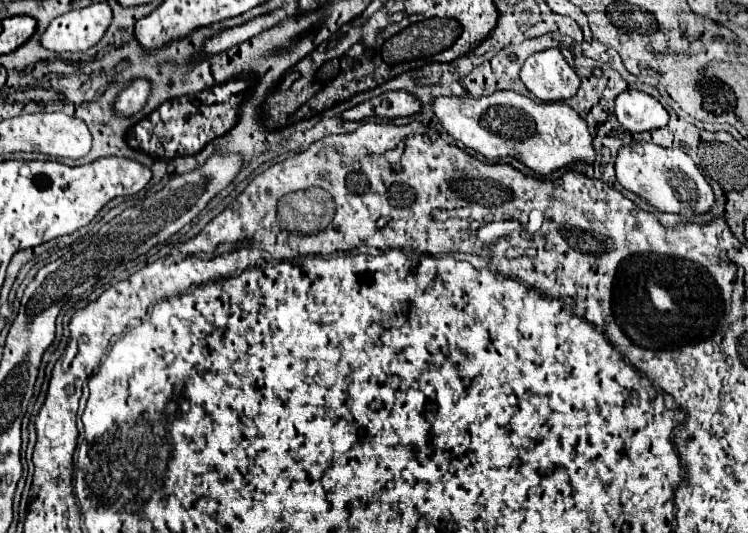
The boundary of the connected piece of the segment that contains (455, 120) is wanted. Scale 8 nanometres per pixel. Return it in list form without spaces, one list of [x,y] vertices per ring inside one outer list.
[[[494,91],[486,97],[436,97],[432,111],[448,135],[488,161],[516,157],[540,175],[566,167],[572,161],[592,161],[592,137],[580,115],[566,103],[536,103],[514,91]]]

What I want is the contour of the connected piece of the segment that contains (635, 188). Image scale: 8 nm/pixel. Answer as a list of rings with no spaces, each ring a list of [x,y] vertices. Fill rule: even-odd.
[[[630,143],[620,147],[616,155],[616,179],[618,183],[652,203],[658,211],[680,213],[692,217],[694,213],[706,213],[714,203],[714,193],[708,181],[702,177],[694,161],[680,149],[668,149],[654,143]]]

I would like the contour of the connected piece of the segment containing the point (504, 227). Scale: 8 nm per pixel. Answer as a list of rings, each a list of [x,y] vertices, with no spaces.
[[[518,220],[487,223],[477,231],[477,237],[481,242],[489,244],[504,235],[510,235],[519,226],[522,227],[522,223]]]

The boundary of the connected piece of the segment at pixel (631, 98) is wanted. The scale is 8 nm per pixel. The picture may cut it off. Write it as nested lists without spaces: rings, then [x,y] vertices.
[[[622,91],[616,97],[616,117],[620,125],[632,133],[652,131],[668,123],[666,107],[642,91]]]

